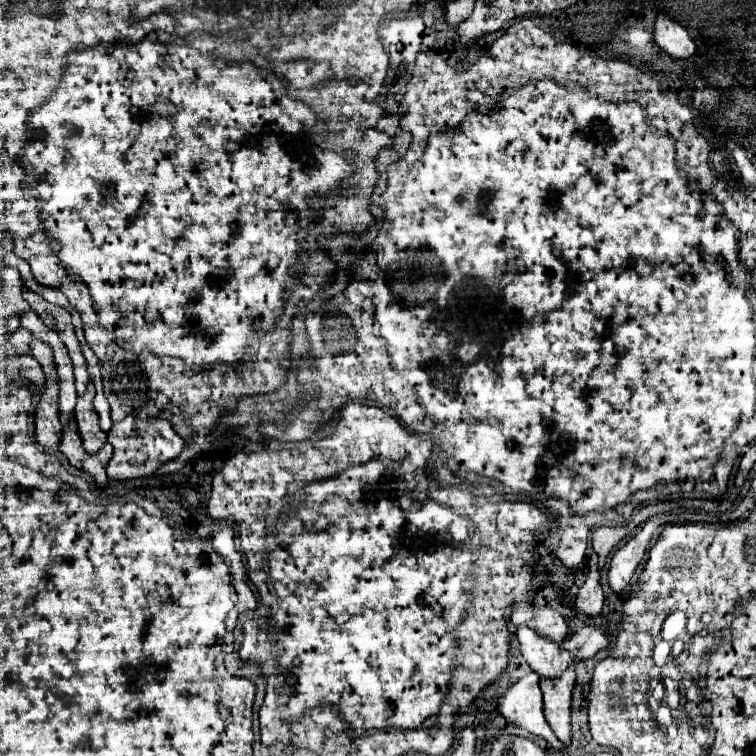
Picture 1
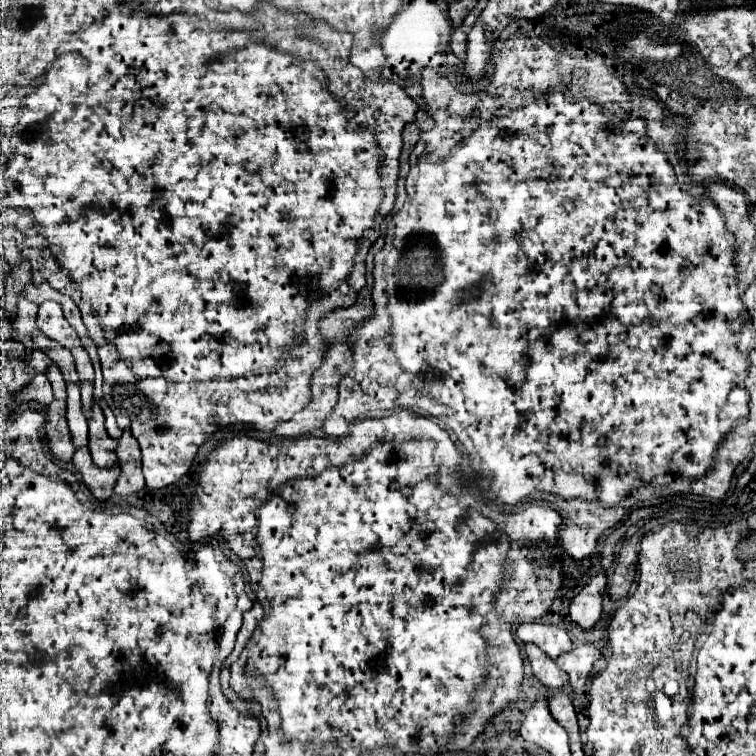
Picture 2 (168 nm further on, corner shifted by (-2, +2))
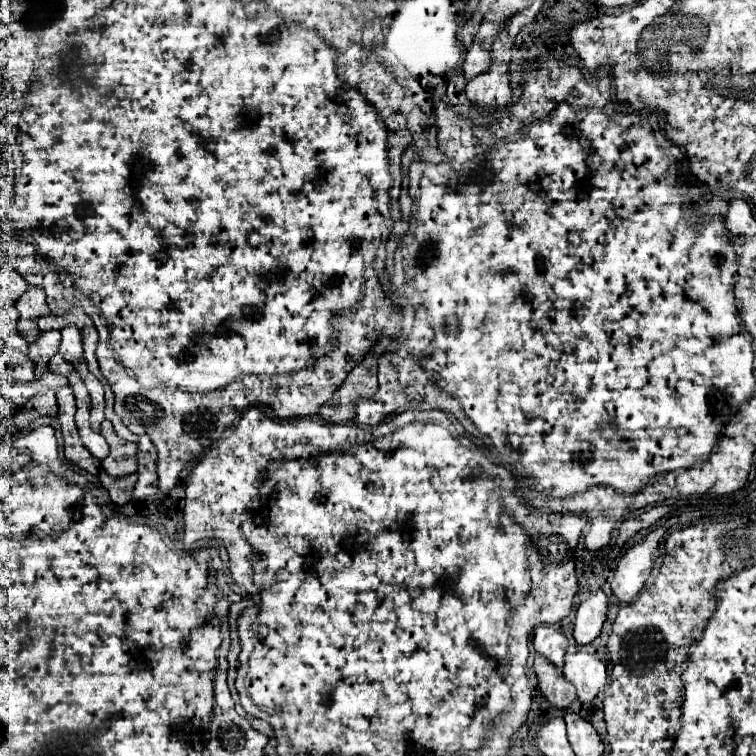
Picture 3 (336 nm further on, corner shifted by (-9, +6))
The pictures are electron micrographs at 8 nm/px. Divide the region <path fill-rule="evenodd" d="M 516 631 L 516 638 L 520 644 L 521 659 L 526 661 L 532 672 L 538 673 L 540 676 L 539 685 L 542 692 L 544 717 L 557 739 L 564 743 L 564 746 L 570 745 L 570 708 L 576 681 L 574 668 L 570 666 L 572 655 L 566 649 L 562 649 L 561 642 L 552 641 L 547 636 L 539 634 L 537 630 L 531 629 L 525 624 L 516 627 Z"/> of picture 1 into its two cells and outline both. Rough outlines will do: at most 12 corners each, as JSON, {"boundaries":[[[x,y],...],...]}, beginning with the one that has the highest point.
{"boundaries":[[[525,624],[516,627],[521,659],[555,679],[572,655]],[[576,674],[540,677],[544,717],[564,746],[571,740]]]}

